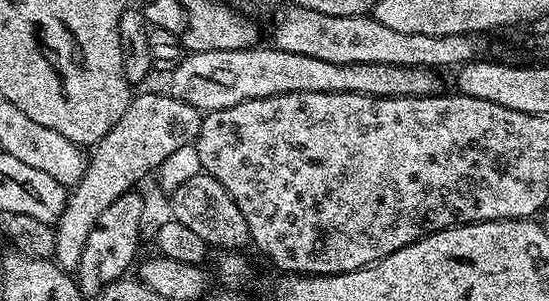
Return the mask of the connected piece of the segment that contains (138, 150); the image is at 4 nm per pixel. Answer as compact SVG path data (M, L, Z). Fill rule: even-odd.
M169 92L163 94L141 94L130 101L127 112L103 136L96 146L92 147L87 158L85 174L79 184L72 187L70 196L65 202L65 211L55 223L57 235L53 258L58 266L70 272L76 271L79 256L83 256L83 244L91 236L91 228L99 216L111 208L119 196L130 193L136 182L152 175L175 148L190 145L196 139L201 127L202 111L191 104L175 99Z

